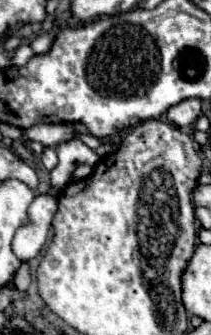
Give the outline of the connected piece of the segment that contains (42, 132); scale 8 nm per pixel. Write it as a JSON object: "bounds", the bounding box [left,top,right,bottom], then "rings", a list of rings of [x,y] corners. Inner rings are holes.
{"bounds":[23,123,73,147],"rings":[[[41,123],[35,127],[29,127],[27,131],[23,131],[23,139],[29,141],[39,141],[45,147],[57,147],[61,141],[69,141],[73,139],[73,127],[71,125],[63,125],[63,123]]]}

